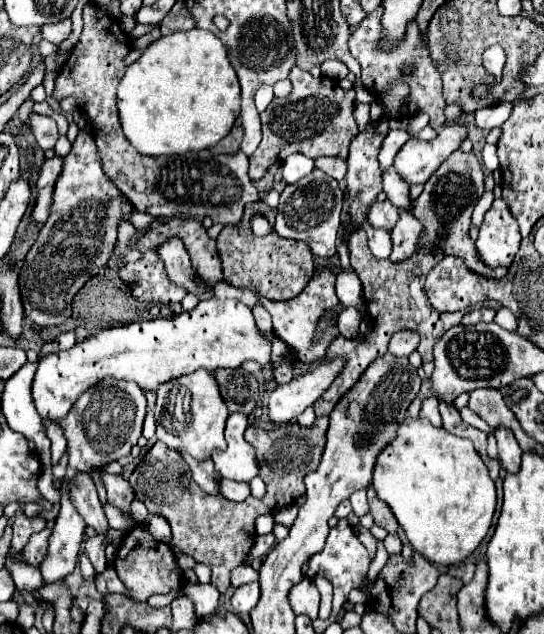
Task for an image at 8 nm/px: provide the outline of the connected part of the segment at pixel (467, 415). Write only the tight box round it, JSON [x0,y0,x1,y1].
[460,407,494,434]

